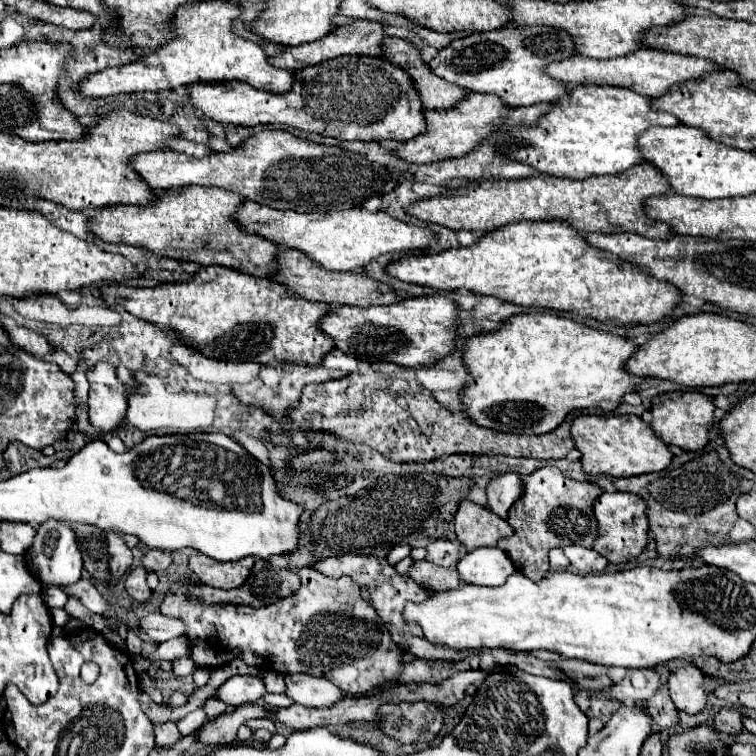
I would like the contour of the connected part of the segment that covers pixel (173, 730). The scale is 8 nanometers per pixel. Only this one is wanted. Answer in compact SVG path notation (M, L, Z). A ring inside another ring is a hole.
M175 723L155 725L155 743L157 747L173 747L181 739L181 733Z

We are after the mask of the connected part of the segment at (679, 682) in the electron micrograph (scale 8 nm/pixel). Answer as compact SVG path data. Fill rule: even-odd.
M685 665L671 673L667 685L671 699L679 711L695 715L705 709L709 695L707 677L695 665Z

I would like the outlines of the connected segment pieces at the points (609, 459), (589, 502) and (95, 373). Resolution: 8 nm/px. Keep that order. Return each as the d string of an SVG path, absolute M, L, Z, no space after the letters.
M579 415L573 421L575 447L581 451L583 471L591 475L611 475L611 477L635 477L643 473L663 471L671 465L673 453L667 443L659 441L651 425L637 415Z
M541 467L531 475L521 477L523 495L511 505L507 521L515 529L513 537L499 539L497 547L503 549L515 569L523 575L539 581L549 569L547 553L553 547L581 545L591 549L597 537L597 519L593 515L593 503L603 493L601 487L589 481L573 481L565 477L557 467Z
M99 361L87 371L89 389L89 421L99 433L115 433L125 419L127 399L137 385L127 385L117 377L115 367Z

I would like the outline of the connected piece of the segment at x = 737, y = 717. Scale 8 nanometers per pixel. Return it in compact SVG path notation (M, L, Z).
M721 709L713 721L715 729L719 731L725 731L725 733L731 733L731 735L737 735L743 725L741 725L741 713L735 711L735 709Z

